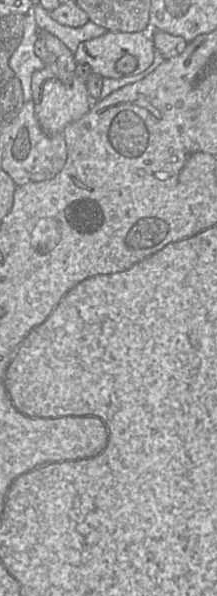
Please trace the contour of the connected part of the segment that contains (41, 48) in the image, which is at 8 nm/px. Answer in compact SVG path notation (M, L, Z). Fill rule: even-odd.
M38 37L34 44L34 52L46 66L32 75L32 102L41 129L46 135L62 133L70 123L87 114L93 105L86 87L86 81L81 80L74 72L60 70L50 63L50 53L43 38Z

